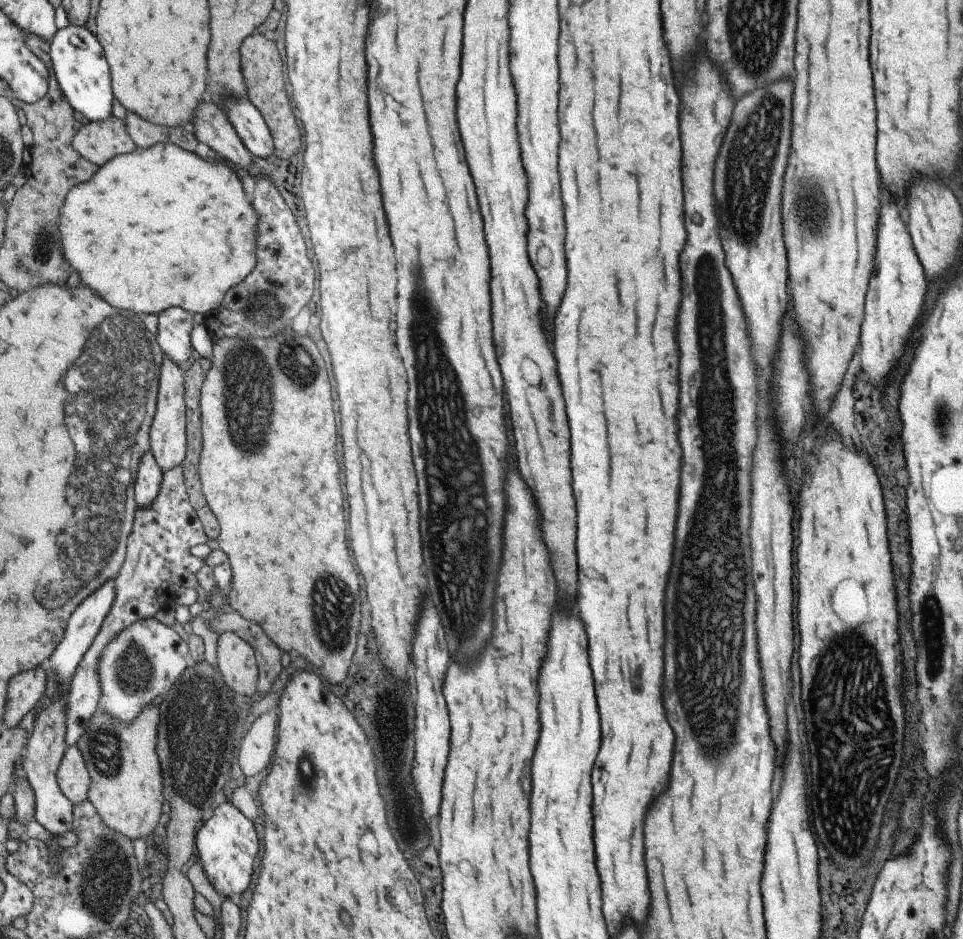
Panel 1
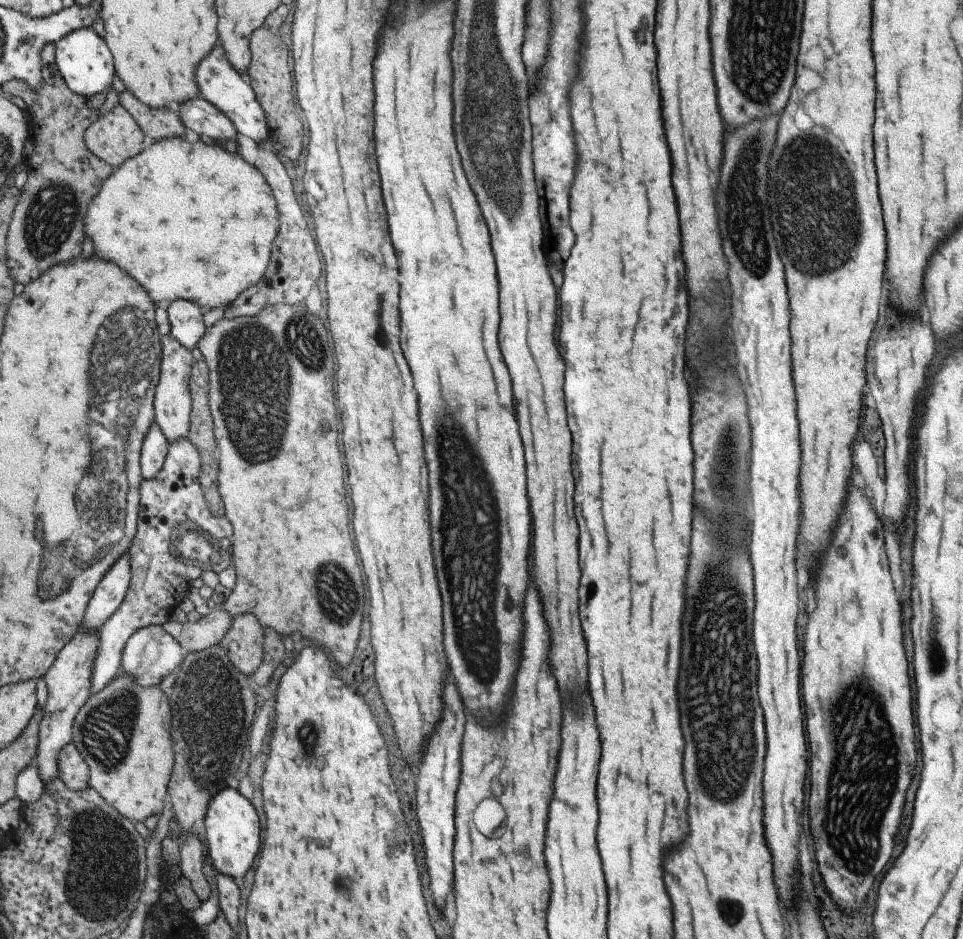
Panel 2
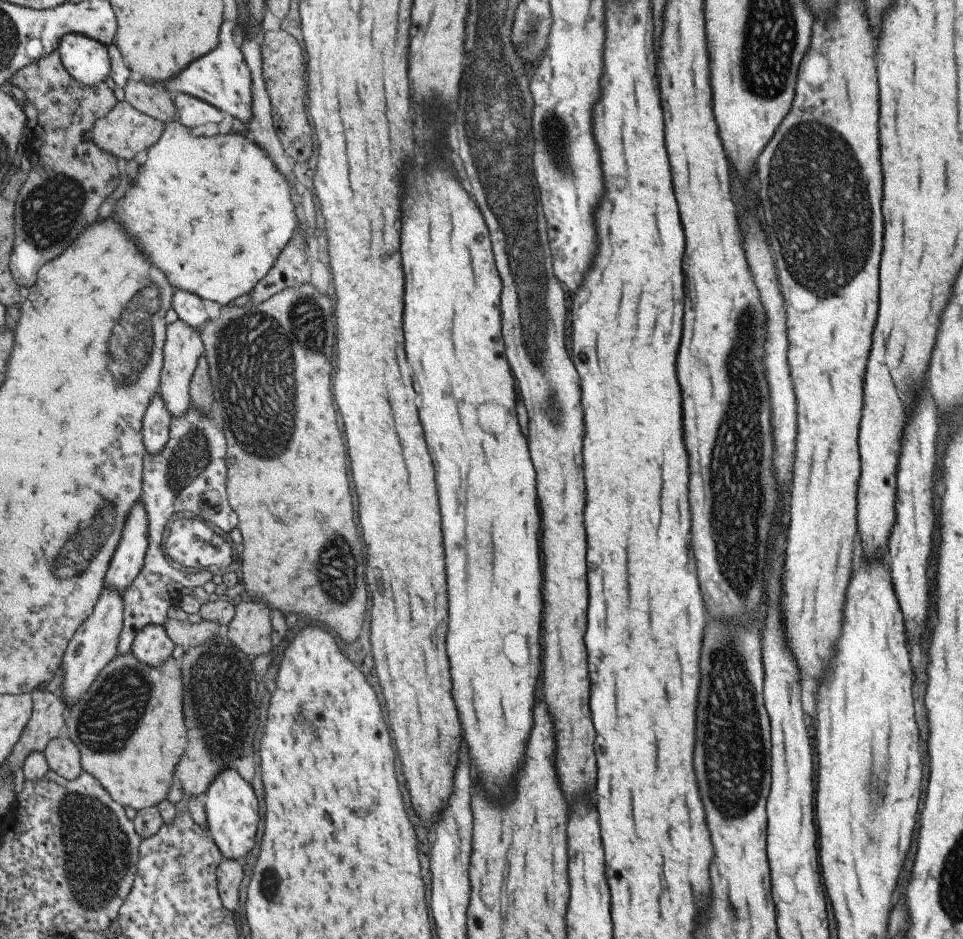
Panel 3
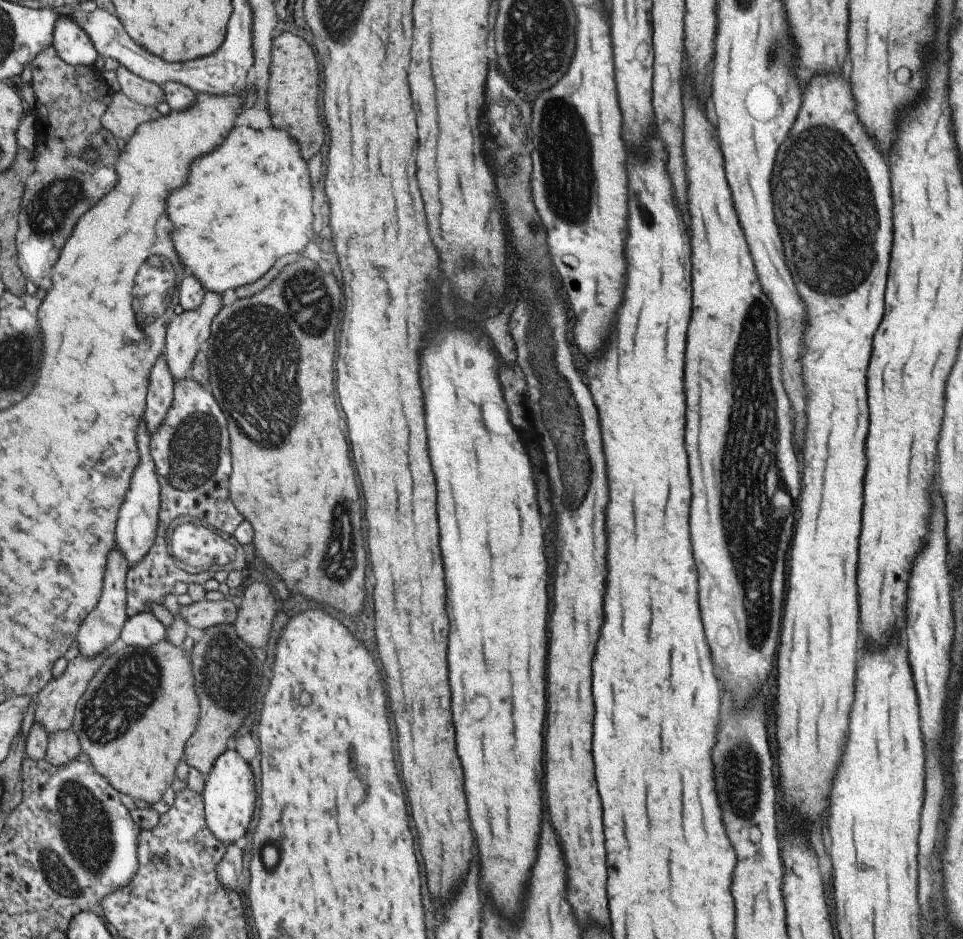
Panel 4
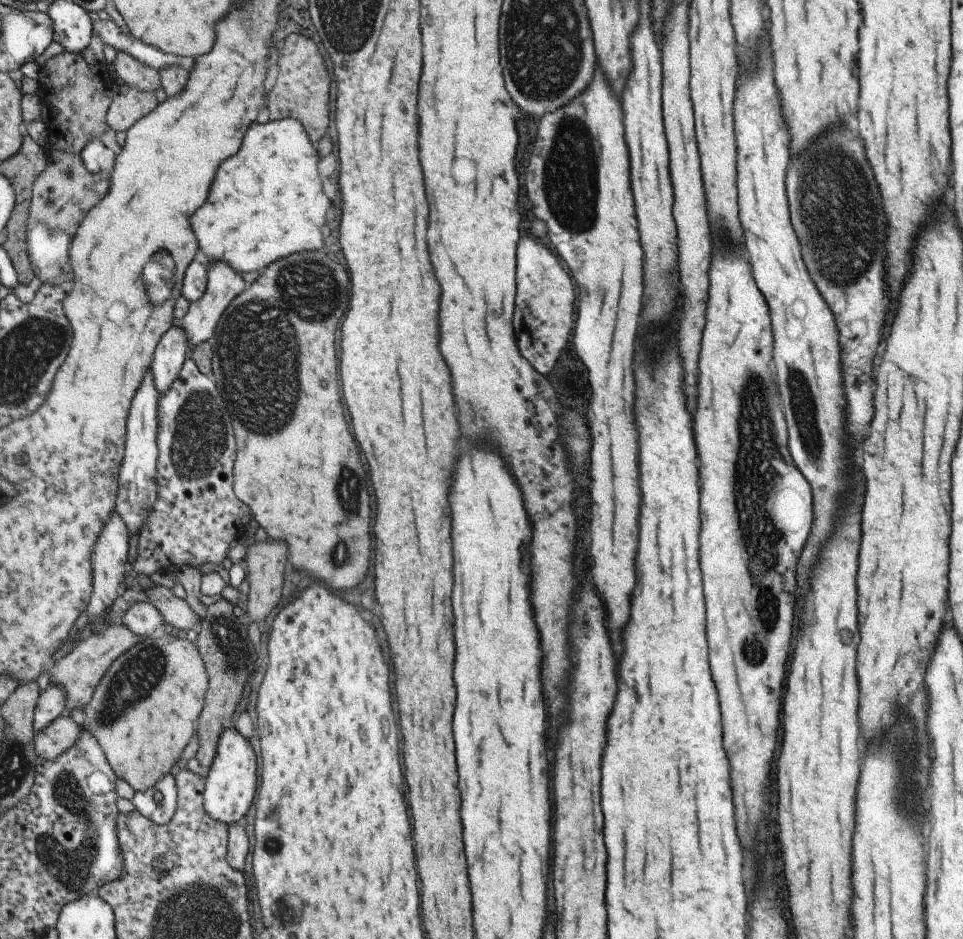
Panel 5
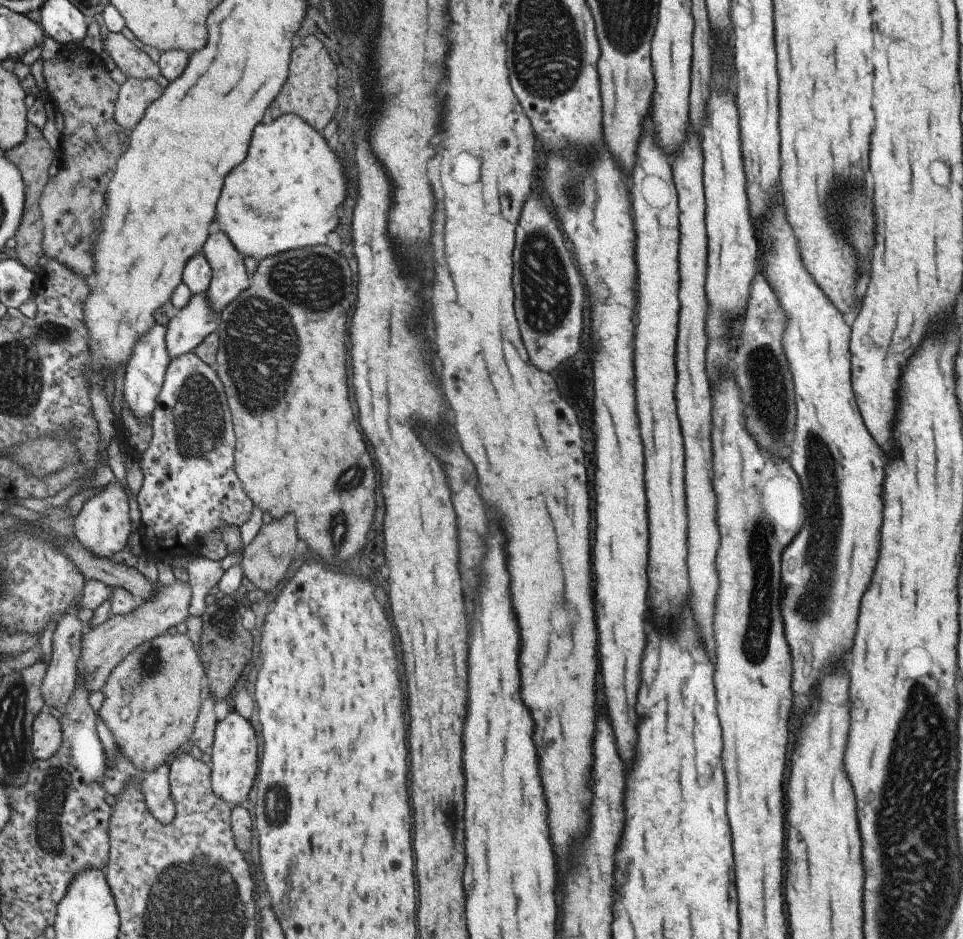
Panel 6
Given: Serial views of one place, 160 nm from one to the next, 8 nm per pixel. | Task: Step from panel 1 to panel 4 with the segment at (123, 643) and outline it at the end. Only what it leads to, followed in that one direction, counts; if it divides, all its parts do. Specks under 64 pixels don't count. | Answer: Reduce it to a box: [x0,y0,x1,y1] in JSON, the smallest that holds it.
[122,612,166,648]

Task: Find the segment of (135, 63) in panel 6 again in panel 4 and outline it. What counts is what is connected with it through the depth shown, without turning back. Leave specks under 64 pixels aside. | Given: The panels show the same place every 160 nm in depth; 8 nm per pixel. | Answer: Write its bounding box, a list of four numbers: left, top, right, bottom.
[117,65,166,108]

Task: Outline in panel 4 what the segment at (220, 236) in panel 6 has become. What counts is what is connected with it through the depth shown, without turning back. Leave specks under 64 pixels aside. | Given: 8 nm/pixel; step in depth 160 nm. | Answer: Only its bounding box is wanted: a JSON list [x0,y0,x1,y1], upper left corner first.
[164,292,221,383]

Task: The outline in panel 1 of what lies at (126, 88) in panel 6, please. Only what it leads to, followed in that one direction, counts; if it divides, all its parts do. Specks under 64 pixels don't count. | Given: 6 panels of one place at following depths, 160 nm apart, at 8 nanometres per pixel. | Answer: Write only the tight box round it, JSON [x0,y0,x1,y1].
[72,115,139,167]

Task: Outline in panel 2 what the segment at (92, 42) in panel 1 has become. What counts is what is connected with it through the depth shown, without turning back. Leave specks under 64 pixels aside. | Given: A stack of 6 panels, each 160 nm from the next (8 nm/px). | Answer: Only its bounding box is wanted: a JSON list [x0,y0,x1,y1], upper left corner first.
[56,29,117,98]

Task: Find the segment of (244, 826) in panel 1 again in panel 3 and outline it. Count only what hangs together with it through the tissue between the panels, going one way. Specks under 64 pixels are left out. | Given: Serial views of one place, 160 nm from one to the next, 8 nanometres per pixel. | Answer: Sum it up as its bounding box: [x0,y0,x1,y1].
[202,767,259,859]

